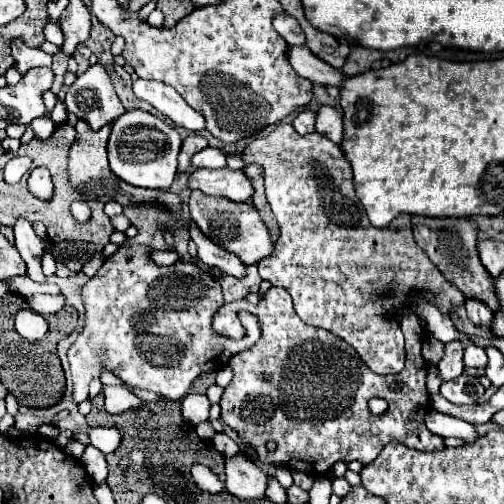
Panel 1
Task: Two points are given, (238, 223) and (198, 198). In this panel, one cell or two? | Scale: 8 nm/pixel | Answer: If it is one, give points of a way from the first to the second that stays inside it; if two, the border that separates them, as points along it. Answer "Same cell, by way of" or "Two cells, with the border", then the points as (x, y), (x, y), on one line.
Same cell, by way of (220, 216)

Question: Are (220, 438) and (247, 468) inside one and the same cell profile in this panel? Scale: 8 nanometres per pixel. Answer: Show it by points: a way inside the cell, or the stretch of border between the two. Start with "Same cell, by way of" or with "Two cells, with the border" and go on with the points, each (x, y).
Two cells, with the border (222, 459), (233, 457), (233, 455), (237, 455), (237, 453), (240, 452)

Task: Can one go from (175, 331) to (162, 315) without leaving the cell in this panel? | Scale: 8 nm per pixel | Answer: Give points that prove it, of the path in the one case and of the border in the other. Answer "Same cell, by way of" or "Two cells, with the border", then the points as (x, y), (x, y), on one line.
Same cell, by way of (167, 323)

